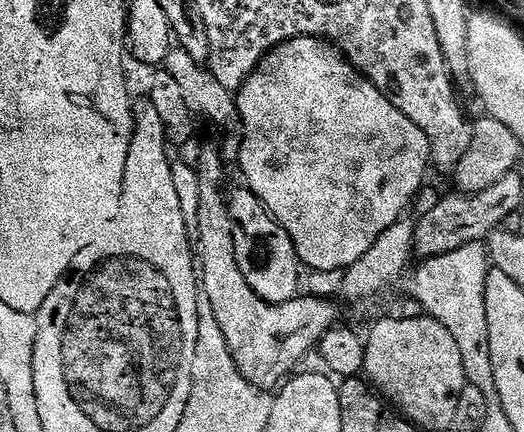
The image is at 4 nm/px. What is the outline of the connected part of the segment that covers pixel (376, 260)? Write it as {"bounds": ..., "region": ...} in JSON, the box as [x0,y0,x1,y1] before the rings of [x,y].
{"bounds":[304,218,414,304],"region":[[[402,218],[387,230],[383,230],[383,234],[379,234],[375,246],[371,246],[371,250],[367,250],[367,254],[363,254],[363,258],[359,258],[359,262],[355,262],[344,271],[310,271],[304,277],[304,287],[313,294],[333,294],[329,292],[337,292],[341,288],[342,294],[353,304],[379,295],[384,288],[391,287],[404,274],[405,267],[408,266],[409,260],[411,261],[414,225],[412,223],[408,224],[407,221],[408,219]]]}

